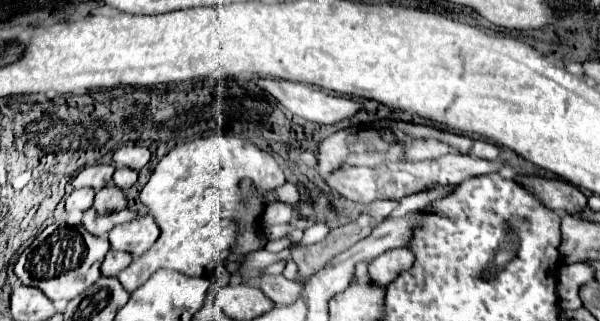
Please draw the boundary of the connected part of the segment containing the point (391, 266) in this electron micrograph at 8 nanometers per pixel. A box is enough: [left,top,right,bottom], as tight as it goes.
[368,248,414,286]

